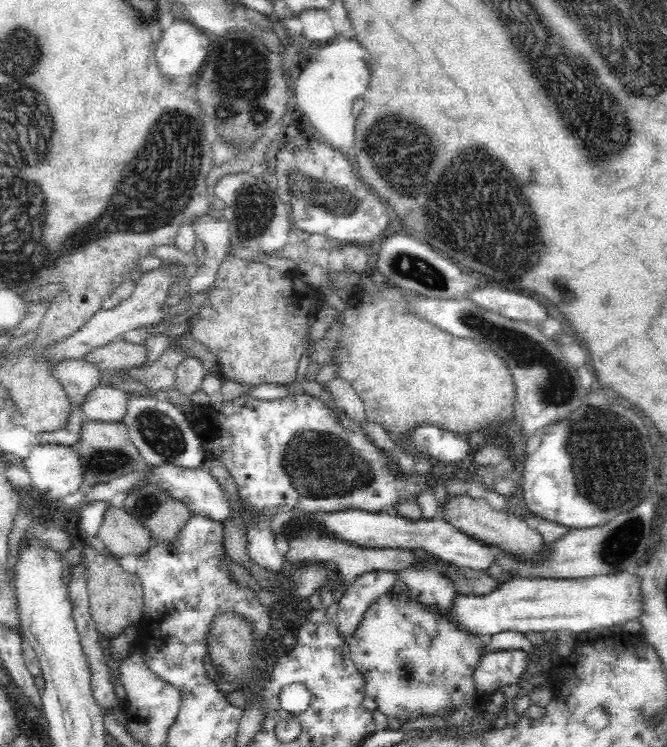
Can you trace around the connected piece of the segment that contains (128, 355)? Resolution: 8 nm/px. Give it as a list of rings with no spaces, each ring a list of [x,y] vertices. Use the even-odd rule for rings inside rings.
[[[123,338],[91,350],[80,360],[94,363],[100,372],[132,370],[146,362],[147,348],[144,344],[130,343]]]

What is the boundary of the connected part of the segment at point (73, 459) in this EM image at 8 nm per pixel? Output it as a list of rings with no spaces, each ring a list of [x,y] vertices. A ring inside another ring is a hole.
[[[39,444],[19,463],[28,472],[33,490],[44,494],[50,501],[62,500],[68,494],[72,494],[84,486],[82,463],[73,447],[59,444]]]

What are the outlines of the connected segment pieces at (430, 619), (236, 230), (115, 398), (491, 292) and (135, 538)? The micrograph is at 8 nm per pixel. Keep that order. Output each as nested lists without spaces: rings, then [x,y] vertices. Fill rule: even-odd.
[[[399,584],[403,591],[397,597],[386,593],[371,604],[363,615],[358,628],[347,640],[352,662],[362,674],[365,683],[365,696],[374,699],[377,710],[388,718],[393,718],[396,725],[406,720],[415,720],[419,716],[442,716],[450,708],[488,707],[488,696],[477,695],[475,672],[482,662],[482,640],[480,635],[473,635],[466,629],[456,628],[453,620],[437,615],[433,611],[409,598],[406,584]]]
[[[227,170],[212,188],[214,198],[224,202],[223,218],[229,225],[231,247],[229,254],[246,260],[264,262],[267,252],[280,250],[291,234],[288,203],[265,178],[253,171]]]
[[[98,384],[81,402],[79,408],[86,414],[87,420],[96,422],[121,422],[127,407],[130,393]]]
[[[492,286],[468,291],[464,298],[470,299],[476,306],[488,312],[534,326],[537,322],[544,324],[544,320],[548,318],[546,310],[536,300],[532,300],[532,297],[508,290],[498,290]]]
[[[110,505],[97,532],[114,557],[120,559],[127,555],[143,555],[155,546],[150,531],[123,507]]]

